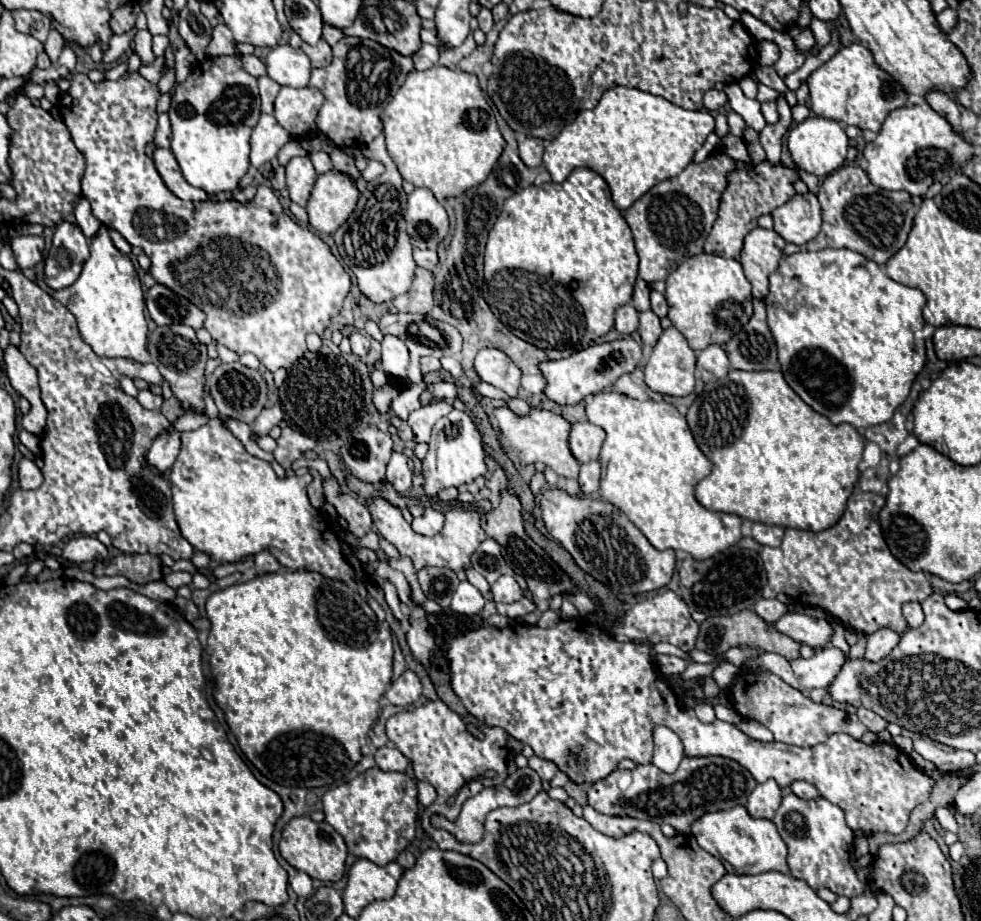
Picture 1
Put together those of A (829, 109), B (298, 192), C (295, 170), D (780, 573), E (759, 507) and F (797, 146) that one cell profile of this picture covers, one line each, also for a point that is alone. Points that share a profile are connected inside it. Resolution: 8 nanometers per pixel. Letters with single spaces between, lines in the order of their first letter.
A
B C
D
E
F

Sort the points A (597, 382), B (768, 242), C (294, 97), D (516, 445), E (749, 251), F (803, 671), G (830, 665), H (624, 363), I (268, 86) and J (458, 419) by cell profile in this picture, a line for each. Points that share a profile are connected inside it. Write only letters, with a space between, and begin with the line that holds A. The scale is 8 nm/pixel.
A H
B E
C
D
F G
I
J

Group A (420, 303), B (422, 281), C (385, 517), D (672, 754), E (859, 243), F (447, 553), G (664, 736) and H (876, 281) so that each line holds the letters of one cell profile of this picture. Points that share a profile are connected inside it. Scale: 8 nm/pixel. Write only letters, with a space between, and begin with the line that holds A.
A B
C F
D G
E
H

